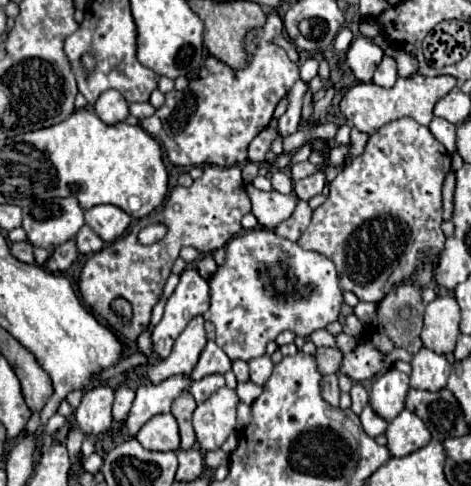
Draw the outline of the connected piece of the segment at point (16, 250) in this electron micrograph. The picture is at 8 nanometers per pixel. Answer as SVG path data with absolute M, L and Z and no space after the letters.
M13 242L11 244L11 254L21 260L21 262L27 262L27 264L33 264L33 246L29 242Z

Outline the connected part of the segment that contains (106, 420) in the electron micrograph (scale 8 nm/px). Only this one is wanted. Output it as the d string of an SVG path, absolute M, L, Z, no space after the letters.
M99 384L87 390L79 408L75 410L75 420L79 428L91 436L99 436L105 430L109 430L113 424L111 404L113 404L113 388L109 384Z

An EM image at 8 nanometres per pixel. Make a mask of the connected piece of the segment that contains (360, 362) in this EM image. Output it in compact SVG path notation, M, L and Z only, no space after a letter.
M365 332L359 346L351 354L343 354L339 374L349 376L353 382L363 382L363 380L379 376L381 372L391 370L393 366L395 362L387 362L387 354L377 350L371 344L369 334Z

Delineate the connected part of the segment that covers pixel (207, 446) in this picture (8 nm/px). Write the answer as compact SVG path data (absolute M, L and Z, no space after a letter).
M221 388L209 400L197 404L193 412L193 430L201 452L217 450L235 430L237 394L231 388Z

